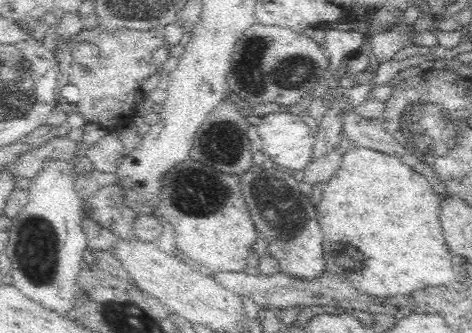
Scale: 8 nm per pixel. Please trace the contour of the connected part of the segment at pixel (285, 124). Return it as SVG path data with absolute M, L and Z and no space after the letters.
M288 112L269 113L258 119L257 134L261 138L263 154L278 166L286 167L290 171L303 170L315 159L313 144L316 134L312 131L314 124L308 118Z

